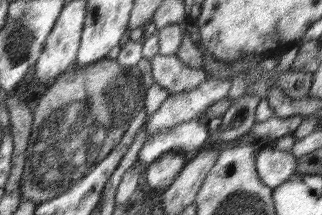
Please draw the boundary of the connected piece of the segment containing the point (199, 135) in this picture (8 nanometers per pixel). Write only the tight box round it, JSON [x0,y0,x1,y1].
[137,119,208,165]

